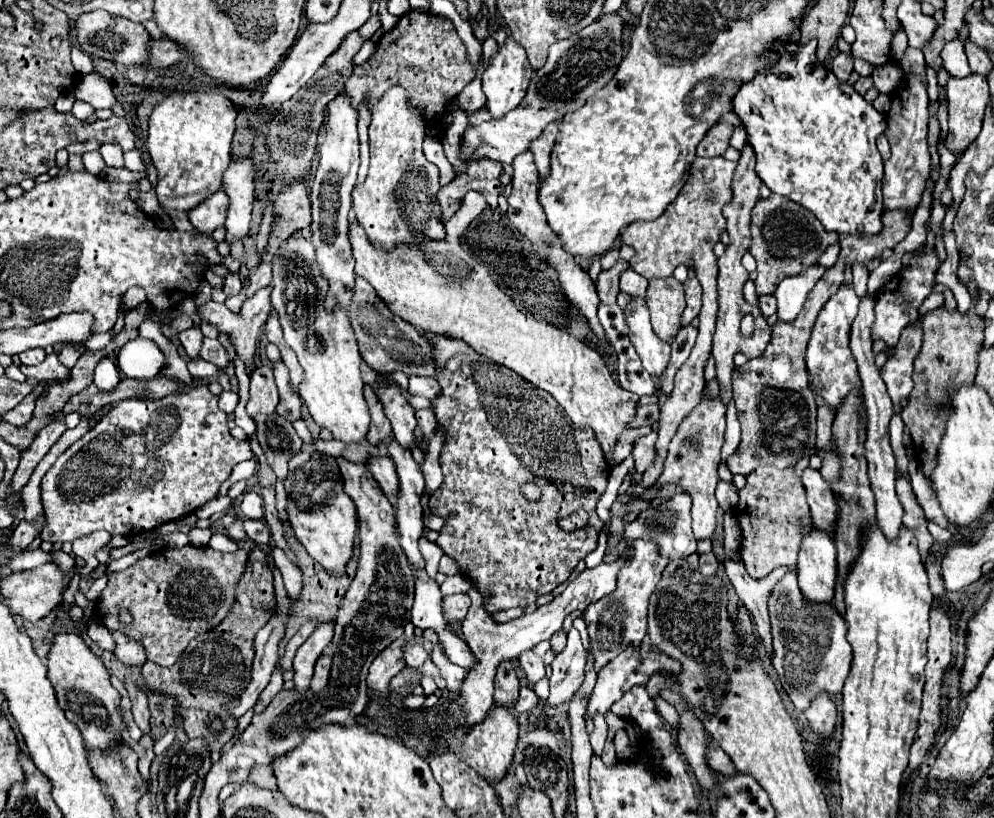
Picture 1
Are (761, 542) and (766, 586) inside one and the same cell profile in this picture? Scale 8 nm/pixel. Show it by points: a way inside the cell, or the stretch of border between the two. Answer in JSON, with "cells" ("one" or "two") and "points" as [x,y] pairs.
{"cells":"two","points":[[740,559],[744,563],[748,574],[752,578],[756,578],[756,580],[766,578],[766,576],[769,576],[777,567],[783,564],[796,565]]}

